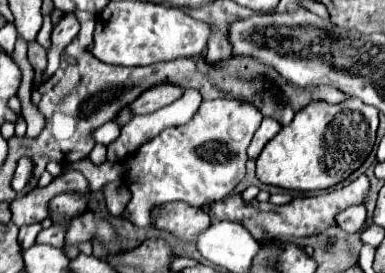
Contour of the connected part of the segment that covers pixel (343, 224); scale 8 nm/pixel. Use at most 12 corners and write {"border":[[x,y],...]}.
{"border":[[363,205],[337,213],[335,223],[345,233],[359,233],[367,219]]}

